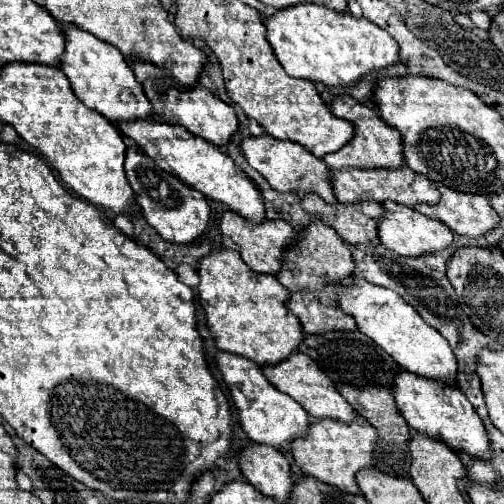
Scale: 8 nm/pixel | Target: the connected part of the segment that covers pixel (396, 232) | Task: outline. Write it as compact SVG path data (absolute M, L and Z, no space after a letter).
M385 200L383 210L385 212L377 224L377 232L379 232L377 236L387 248L391 248L403 256L415 258L415 256L421 256L423 252L443 250L453 240L453 232L445 224L439 224L439 220L433 220L429 216L419 214L413 208L405 208L403 204L395 204L393 200Z

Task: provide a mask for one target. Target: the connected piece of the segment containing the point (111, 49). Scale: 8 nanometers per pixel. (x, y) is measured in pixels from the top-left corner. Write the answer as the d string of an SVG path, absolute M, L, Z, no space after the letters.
M61 24L61 30L67 40L65 40L65 52L61 54L59 68L69 78L75 96L85 106L97 110L113 124L119 124L121 120L139 120L151 116L151 102L143 94L143 88L139 88L139 82L135 80L129 62L115 46L75 26Z

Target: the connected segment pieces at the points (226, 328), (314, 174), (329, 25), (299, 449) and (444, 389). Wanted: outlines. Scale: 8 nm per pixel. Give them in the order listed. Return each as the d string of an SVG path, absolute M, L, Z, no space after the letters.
M219 250L203 256L199 272L199 304L205 310L205 320L219 350L239 354L255 364L277 364L285 360L297 344L301 344L301 324L287 310L289 292L271 274L251 272L237 252Z
M261 134L261 136L243 138L241 152L247 158L249 166L255 168L271 184L271 188L275 188L279 192L295 192L299 196L313 192L313 194L319 194L327 204L337 202L331 182L329 182L327 164L323 164L323 160L315 158L311 152L303 150L299 144L287 142L287 140L277 140L269 134Z
M303 2L277 10L263 24L277 60L295 78L323 82L327 86L349 86L373 70L399 62L395 40L371 20L357 18L349 12L335 12L327 6Z
M359 414L351 424L345 424L339 420L313 420L307 428L307 434L297 436L291 442L291 454L295 458L295 464L307 476L313 476L317 480L339 486L341 490L357 494L359 486L355 482L355 472L361 468L373 466L375 442L377 442L375 428Z
M399 368L399 374L393 378L393 396L409 428L421 434L429 434L431 438L443 440L453 450L467 452L469 456L491 454L491 446L487 444L487 432L483 428L483 422L479 420L471 402L463 396L463 392L459 392L459 388L433 378L423 378Z

